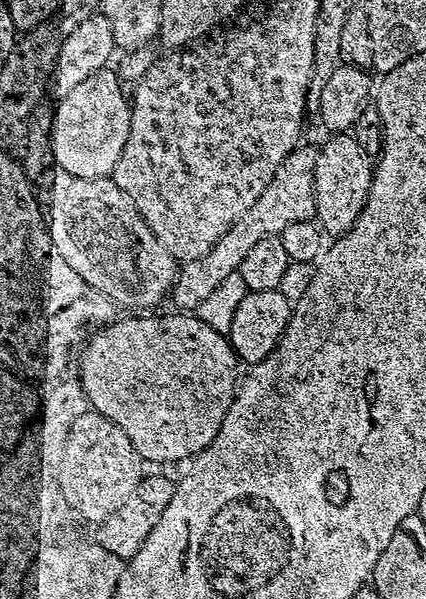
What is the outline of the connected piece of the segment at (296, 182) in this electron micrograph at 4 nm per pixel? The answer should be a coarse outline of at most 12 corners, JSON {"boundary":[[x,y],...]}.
{"boundary":[[318,149],[284,155],[260,199],[200,259],[173,308],[196,311],[260,239],[316,218]]}

